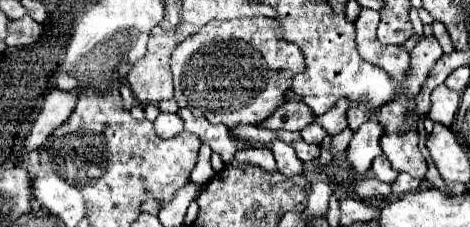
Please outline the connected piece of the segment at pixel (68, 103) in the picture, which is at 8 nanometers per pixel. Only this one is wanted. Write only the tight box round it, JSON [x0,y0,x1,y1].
[24,91,76,151]

